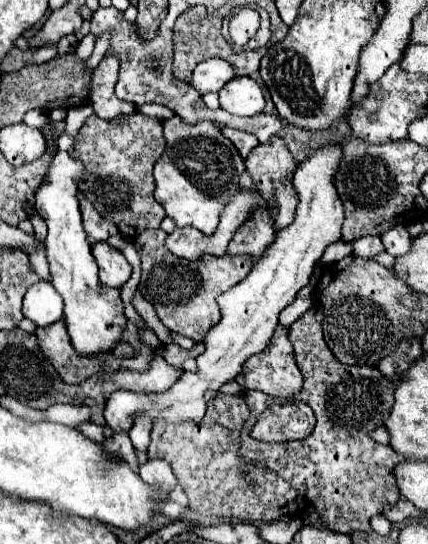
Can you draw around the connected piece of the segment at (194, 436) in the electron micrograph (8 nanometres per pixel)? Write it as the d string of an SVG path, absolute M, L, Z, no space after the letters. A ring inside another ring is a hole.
M219 394L209 402L207 414L201 424L155 424L151 430L151 444L147 448L149 458L167 460L173 468L177 482L189 498L189 510L215 516L215 518L239 518L273 522L283 514L295 516L297 492L271 470L251 468L249 476L241 476L239 468L243 458L237 454L241 442L239 434L249 418L249 408L243 396Z

